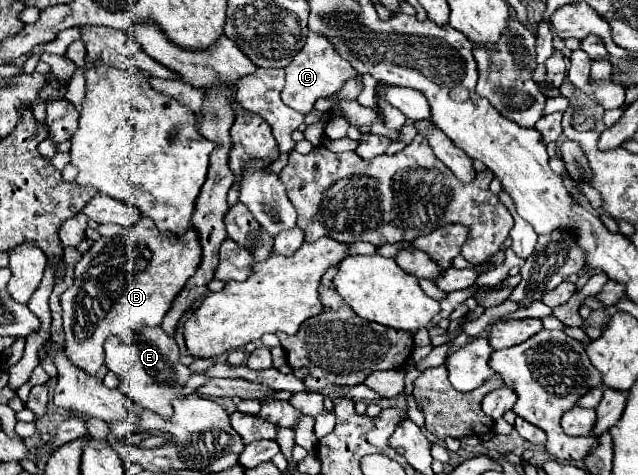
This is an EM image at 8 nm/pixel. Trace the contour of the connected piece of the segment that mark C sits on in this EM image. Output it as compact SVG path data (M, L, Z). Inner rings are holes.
M310 31L304 49L292 59L292 63L284 71L286 71L286 85L282 89L282 101L302 115L308 114L319 98L336 97L340 87L348 79L358 77L356 69L350 67L350 63L344 57L340 57L338 51L334 51L334 45L314 31Z

